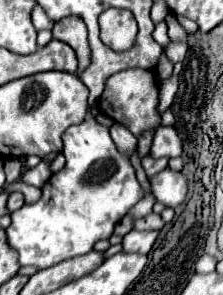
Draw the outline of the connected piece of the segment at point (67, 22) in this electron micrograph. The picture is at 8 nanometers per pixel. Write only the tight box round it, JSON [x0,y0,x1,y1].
[54,16,90,74]

